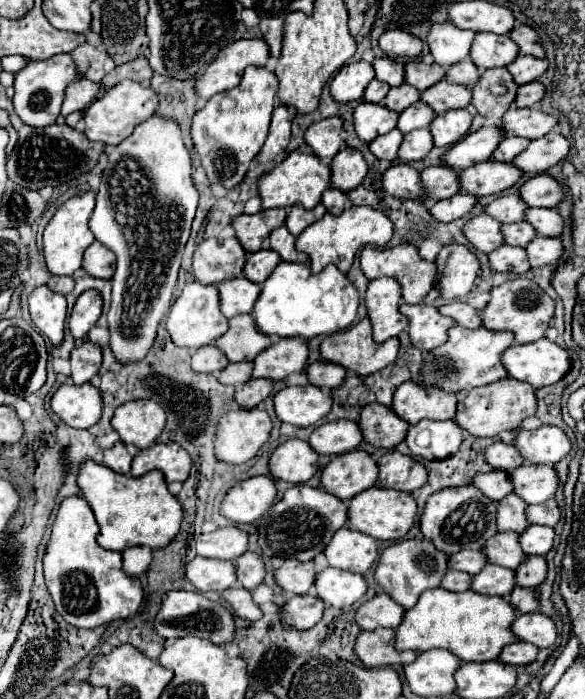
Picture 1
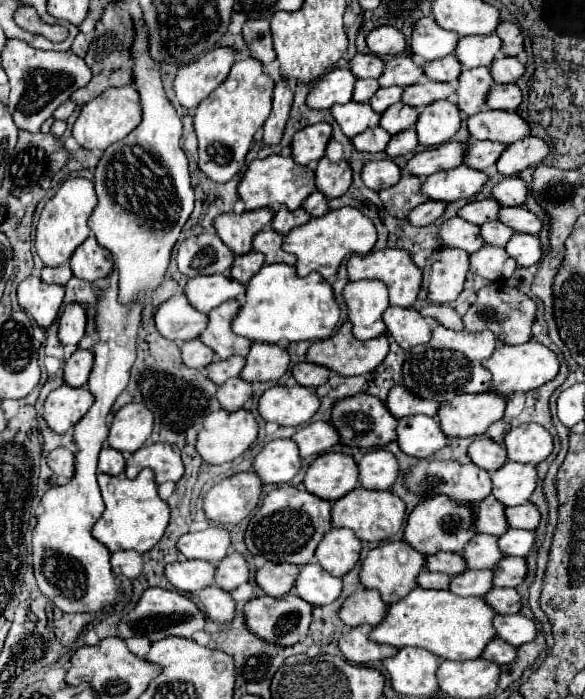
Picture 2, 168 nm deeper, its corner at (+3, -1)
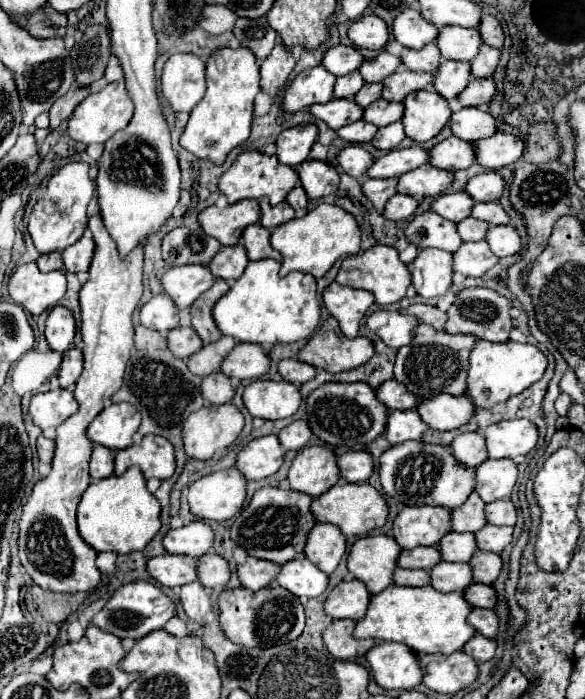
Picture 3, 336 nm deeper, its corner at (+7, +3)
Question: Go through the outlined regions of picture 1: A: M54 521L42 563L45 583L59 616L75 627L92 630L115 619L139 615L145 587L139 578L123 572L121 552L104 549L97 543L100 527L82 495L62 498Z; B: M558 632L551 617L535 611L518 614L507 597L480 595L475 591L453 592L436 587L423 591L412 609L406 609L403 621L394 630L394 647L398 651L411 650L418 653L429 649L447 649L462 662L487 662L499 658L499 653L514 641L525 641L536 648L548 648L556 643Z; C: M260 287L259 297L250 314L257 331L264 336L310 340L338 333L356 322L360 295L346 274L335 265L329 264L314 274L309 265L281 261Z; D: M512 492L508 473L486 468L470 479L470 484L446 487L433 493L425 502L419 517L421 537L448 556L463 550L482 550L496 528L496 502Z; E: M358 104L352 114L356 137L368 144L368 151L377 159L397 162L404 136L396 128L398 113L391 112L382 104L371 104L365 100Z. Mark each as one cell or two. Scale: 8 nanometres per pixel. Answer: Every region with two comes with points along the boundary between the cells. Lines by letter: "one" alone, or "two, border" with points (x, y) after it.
A: one
B: two, border (517, 613), (510, 625), (511, 633), (517, 639)
C: one
D: two, border (470, 484), (483, 494), (495, 502)
E: two, border (395, 128), (389, 132), (379, 134), (368, 144)

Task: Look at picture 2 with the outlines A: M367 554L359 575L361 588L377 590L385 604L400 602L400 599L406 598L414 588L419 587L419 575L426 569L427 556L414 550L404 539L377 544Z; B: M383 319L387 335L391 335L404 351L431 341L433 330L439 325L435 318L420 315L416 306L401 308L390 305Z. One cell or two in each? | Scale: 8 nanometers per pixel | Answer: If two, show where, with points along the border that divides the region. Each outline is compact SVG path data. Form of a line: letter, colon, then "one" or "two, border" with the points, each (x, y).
A: one
B: one

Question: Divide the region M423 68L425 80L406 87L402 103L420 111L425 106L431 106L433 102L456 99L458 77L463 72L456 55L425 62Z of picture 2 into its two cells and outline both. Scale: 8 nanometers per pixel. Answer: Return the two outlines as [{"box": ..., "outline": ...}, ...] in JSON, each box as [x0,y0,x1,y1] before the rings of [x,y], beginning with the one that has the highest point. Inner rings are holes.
[{"box":[423,55,463,85],"outline":[[[456,55],[446,56],[446,58],[436,59],[432,62],[425,62],[423,65],[425,79],[432,82],[445,82],[457,85],[458,77],[463,72]]]},{"box":[401,79,457,111],"outline":[[[425,79],[418,84],[407,86],[401,102],[420,111],[425,106],[431,106],[433,102],[456,99],[456,97],[457,87],[455,85]]]}]

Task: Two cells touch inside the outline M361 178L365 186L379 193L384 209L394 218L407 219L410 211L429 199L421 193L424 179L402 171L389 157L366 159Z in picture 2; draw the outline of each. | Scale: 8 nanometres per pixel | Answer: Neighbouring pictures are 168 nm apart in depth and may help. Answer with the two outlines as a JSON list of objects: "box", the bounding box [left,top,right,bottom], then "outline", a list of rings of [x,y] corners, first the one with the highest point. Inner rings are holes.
[{"box":[361,157,402,193],"outline":[[[389,157],[382,160],[366,159],[361,169],[361,178],[370,190],[380,193],[400,181],[402,169]]]},{"box":[379,171,429,219],"outline":[[[402,171],[397,184],[379,193],[387,213],[394,218],[407,219],[410,211],[429,199],[421,193],[423,181],[423,178],[415,174]]]}]

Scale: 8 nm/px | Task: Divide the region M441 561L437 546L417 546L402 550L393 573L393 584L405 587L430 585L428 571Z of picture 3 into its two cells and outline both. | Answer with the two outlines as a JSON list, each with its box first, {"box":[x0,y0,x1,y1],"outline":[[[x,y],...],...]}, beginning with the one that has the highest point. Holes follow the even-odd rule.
[{"box":[397,546,441,571],"outline":[[[417,546],[412,550],[402,550],[398,557],[397,567],[406,569],[422,569],[429,571],[441,561],[437,546]]]},{"box":[393,567,430,587],"outline":[[[396,567],[393,573],[393,584],[405,587],[421,587],[430,585],[430,575],[427,570],[406,569]]]}]

